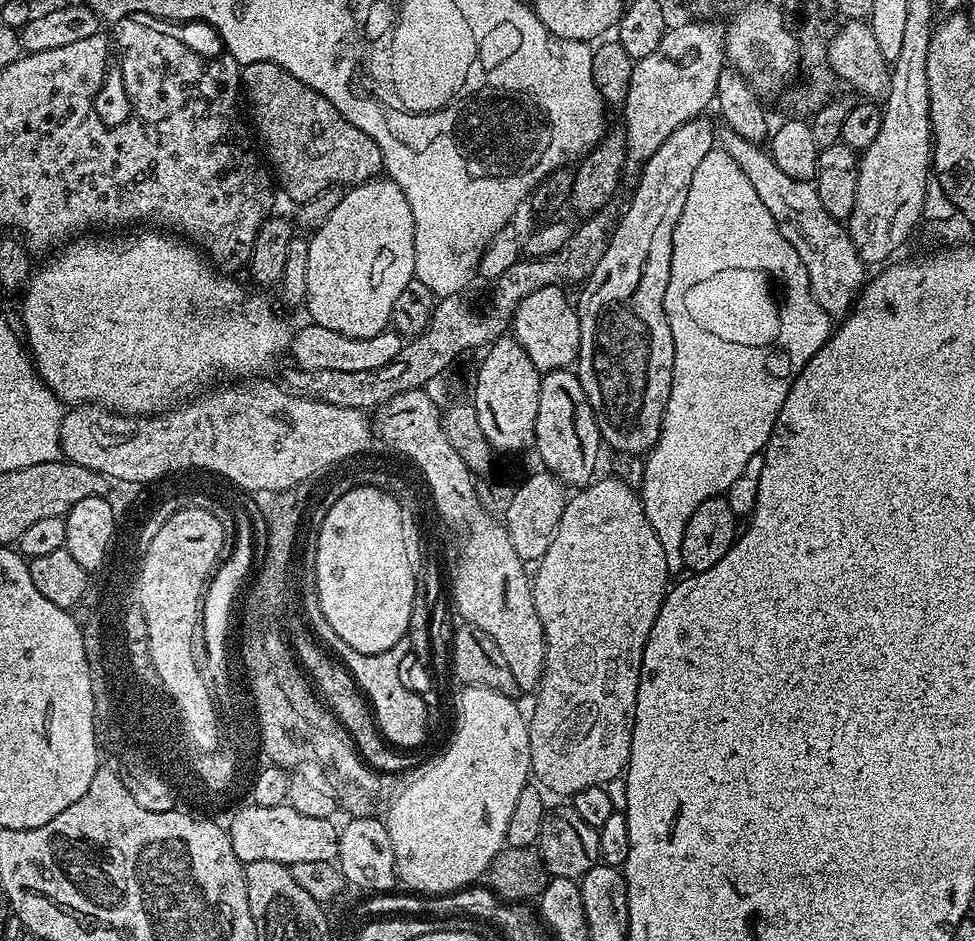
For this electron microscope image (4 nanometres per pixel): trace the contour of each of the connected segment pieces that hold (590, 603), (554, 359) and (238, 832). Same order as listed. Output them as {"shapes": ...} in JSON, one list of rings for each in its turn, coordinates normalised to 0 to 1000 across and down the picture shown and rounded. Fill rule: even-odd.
{"shapes":[[[[628,506],[615,509],[596,518],[592,527],[582,528],[576,555],[572,555],[572,563],[545,613],[548,648],[552,648],[560,680],[558,719],[549,732],[550,749],[542,765],[545,824],[549,828],[551,825],[563,843],[571,842],[579,848],[610,833],[621,835],[641,824],[652,762],[658,695],[687,624],[683,584],[679,584],[671,559],[667,559],[667,550],[663,550],[653,520]]],[[[557,305],[539,312],[529,333],[525,335],[524,356],[544,376],[544,385],[555,397],[571,395],[574,391],[586,392],[592,386],[595,376],[595,334],[590,322],[578,316],[577,305]]],[[[294,852],[285,857],[255,853],[243,861],[234,887],[236,899],[240,899],[240,908],[249,919],[256,916],[285,916],[298,920],[306,916],[344,915],[347,880],[341,875],[339,870],[306,865],[306,861],[302,861]]]]}

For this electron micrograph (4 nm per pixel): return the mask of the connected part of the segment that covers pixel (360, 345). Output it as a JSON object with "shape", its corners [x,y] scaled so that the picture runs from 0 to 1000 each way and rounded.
{"shape":[[[319,342],[313,349],[304,349],[297,367],[297,379],[309,395],[318,393],[384,393],[388,389],[396,389],[414,370],[415,362],[410,353],[395,351],[384,355],[382,359],[359,359],[355,355],[347,355],[343,351],[334,351],[334,346],[326,346]]]}

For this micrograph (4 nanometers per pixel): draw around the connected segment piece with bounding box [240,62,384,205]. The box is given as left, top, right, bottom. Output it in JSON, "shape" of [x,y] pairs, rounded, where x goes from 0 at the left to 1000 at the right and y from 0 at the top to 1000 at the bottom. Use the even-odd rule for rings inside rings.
{"shape":[[[281,66],[251,68],[246,87],[253,118],[254,115],[258,118],[256,132],[262,148],[286,199],[288,196],[292,206],[304,213],[305,218],[330,206],[337,197],[371,196],[387,190],[394,183],[388,151],[384,151],[379,142],[371,142],[367,134],[355,130],[343,108],[314,91],[314,87],[306,87],[306,83],[289,74],[289,70]]]}

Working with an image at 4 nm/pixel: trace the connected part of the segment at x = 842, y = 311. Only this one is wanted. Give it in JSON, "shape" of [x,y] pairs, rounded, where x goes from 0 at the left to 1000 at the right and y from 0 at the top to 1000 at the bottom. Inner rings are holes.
{"shape":[[[739,139],[736,153],[749,168],[753,168],[753,172],[757,172],[757,176],[761,176],[761,185],[765,185],[765,189],[769,189],[769,198],[777,202],[777,210],[782,210],[786,223],[790,223],[798,244],[804,250],[806,257],[814,261],[821,282],[829,292],[829,306],[839,325],[843,325],[848,336],[869,336],[888,301],[888,282],[880,270],[869,241],[847,227],[847,219],[843,219],[843,210],[839,210],[836,194],[802,185],[791,165],[778,152],[766,150],[753,140]]]}

